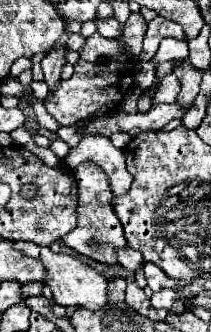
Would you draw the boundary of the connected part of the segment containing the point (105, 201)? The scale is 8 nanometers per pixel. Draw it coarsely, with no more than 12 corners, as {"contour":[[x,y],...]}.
{"contour":[[91,161],[77,169],[79,223],[61,241],[117,265],[127,247],[109,199],[111,185]]}

